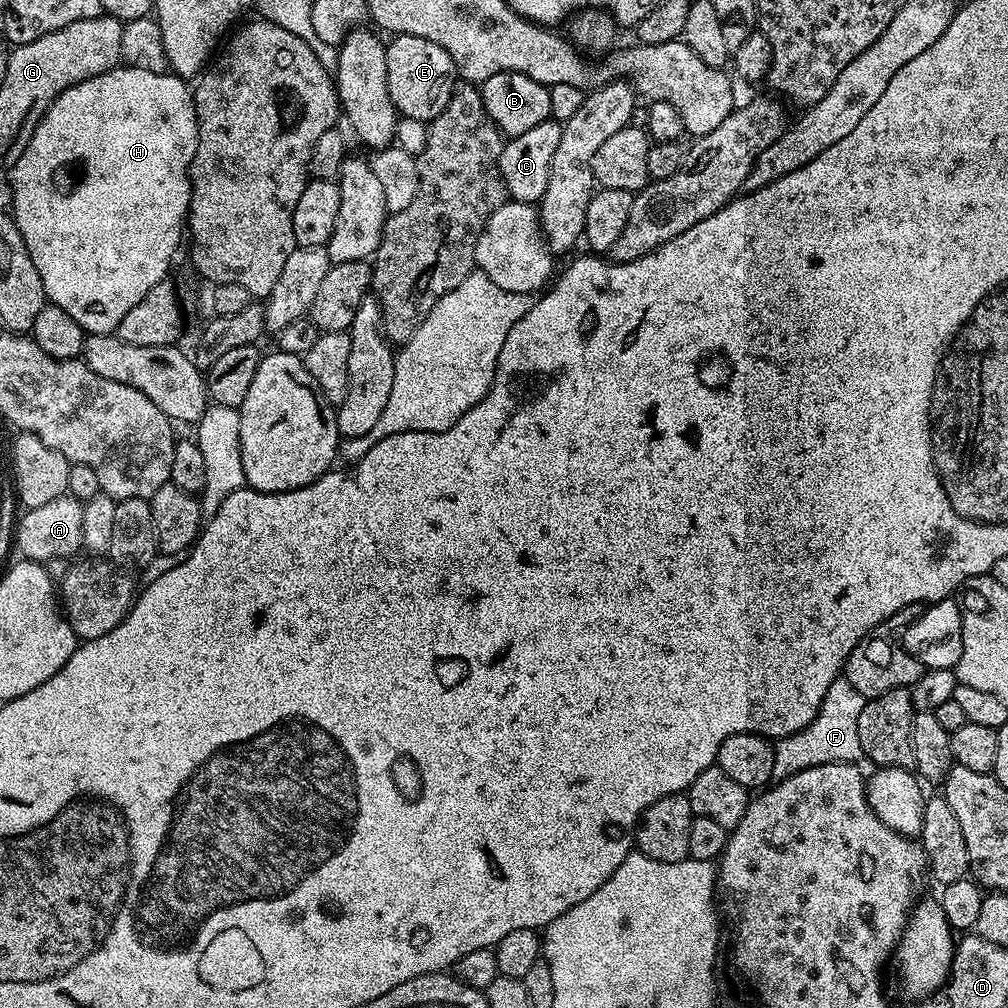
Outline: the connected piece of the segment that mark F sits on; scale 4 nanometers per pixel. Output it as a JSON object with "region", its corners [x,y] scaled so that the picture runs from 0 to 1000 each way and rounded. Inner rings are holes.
{"region":[[[829,674],[819,685],[819,692],[815,692],[815,700],[812,700],[812,708],[808,708],[804,720],[769,735],[766,774],[779,774],[796,764],[804,764],[804,760],[849,758],[857,749],[855,736],[851,736],[851,711],[857,696],[857,690],[841,675]]]}

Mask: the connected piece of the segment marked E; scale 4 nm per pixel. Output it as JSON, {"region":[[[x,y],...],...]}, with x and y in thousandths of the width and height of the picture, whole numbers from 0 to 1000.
{"region":[[[390,35],[383,44],[383,85],[387,85],[387,101],[391,101],[397,115],[427,121],[442,109],[442,101],[454,86],[454,76],[446,54],[435,42]]]}

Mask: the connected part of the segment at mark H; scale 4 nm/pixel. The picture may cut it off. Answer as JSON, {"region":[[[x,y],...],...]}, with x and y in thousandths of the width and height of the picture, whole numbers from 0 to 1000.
{"region":[[[116,65],[110,67],[107,71],[97,73],[88,79],[77,81],[73,85],[69,85],[62,93],[58,93],[58,97],[54,97],[54,101],[46,109],[46,113],[38,121],[38,125],[34,129],[34,133],[30,137],[30,141],[26,145],[26,149],[22,149],[22,153],[18,157],[18,161],[12,167],[10,182],[12,184],[12,201],[10,203],[10,213],[16,219],[18,228],[22,232],[22,240],[26,240],[26,248],[30,248],[30,256],[34,260],[34,264],[38,268],[38,276],[42,276],[42,284],[44,285],[44,293],[53,302],[57,302],[62,308],[65,308],[65,312],[69,312],[69,315],[73,315],[73,319],[77,319],[77,323],[83,325],[84,330],[90,331],[111,331],[114,330],[115,324],[121,319],[121,315],[125,315],[125,312],[129,312],[129,308],[133,308],[133,304],[137,304],[137,300],[141,300],[141,296],[145,296],[145,292],[149,292],[149,288],[153,288],[153,284],[157,284],[168,273],[167,265],[171,262],[171,257],[175,254],[175,245],[179,242],[179,233],[182,235],[185,230],[185,219],[187,217],[187,201],[190,195],[190,181],[188,172],[190,170],[190,158],[194,152],[196,145],[196,125],[194,124],[194,106],[190,100],[191,88],[187,87],[182,78],[174,73],[162,71],[161,73],[149,73],[149,69],[141,69],[130,65]]]}

